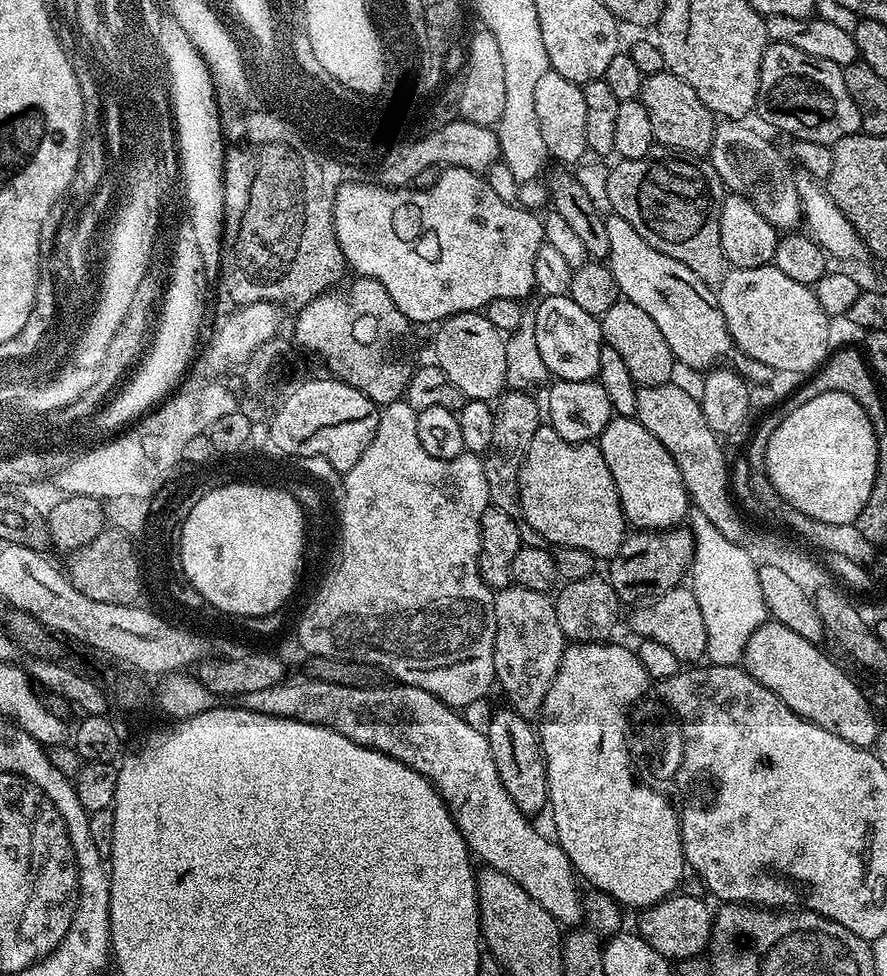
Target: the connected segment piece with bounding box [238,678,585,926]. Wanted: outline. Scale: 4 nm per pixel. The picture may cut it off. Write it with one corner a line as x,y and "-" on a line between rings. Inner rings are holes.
288,678
282,684
266,686
266,690
243,692
238,697
239,707
258,714
290,718
329,728
350,738
356,744
378,750
418,770
418,774
426,777
440,792
440,797
451,810
454,822
464,835
469,849
479,859
481,856
487,867
514,878
514,882
518,882
518,886
522,886
522,890
526,890
526,894
530,894
530,898
534,898
534,902
538,902
538,906
542,906
542,910
550,913
562,926
576,926
579,925
576,924
579,920
581,923
585,919
582,895
580,896
579,890
576,889
578,877
575,868
555,839
548,837
547,840
532,825
535,823
527,814
518,810
514,798
506,794
506,786
502,786
502,778
498,778
498,766
494,766
494,754
490,754
490,742
481,729
470,726
470,722
466,722
457,709
443,704
439,696
409,684
396,682
385,688
354,689
351,686
334,685
311,678
303,679

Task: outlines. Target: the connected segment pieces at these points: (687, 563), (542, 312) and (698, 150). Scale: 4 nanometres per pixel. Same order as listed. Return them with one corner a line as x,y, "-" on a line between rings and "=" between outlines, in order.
688,526
632,530
625,535
618,554
607,565
606,578
625,605
647,602
677,587
683,581
680,580
683,576
685,579
686,573
691,569
695,549
696,542
692,537
692,529
=
545,296
539,301
540,305
535,305
534,318
535,341
538,342
539,353
542,361
548,368
549,373
556,380
569,380
570,382
582,382
583,380
594,380
600,375
600,367
598,366
598,357
602,354
602,350
606,346
604,343
604,335
600,329
599,319
591,316
582,310
576,302
572,301
570,296
=
667,70
646,76
639,100
650,114
650,124
654,126
652,139
657,145
680,154
704,154
711,149
717,117
704,105
702,98
694,94
689,84
682,82
682,78

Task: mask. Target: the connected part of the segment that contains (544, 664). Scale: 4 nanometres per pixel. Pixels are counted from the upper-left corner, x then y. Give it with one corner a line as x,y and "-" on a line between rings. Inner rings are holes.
519,586
499,589
493,595
496,615
494,670
496,684
504,687
507,703
527,720
535,721
544,707
544,695
564,657
566,641
558,626
556,605
551,595

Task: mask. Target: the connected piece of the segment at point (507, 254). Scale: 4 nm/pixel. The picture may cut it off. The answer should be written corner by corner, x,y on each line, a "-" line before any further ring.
463,168
459,172
448,172
447,177
442,174
437,175
436,183
431,188
423,190
413,190
408,186
385,188
376,182
359,184
356,180
350,181
349,184
339,185
337,183
332,196
332,225
336,231
336,241
344,255
345,265
355,275
374,278
378,282
382,282
382,286
386,286
386,294
390,294
390,298
394,298
394,306
398,306
398,310
402,310
404,317
413,325
432,323
435,325
437,322
447,320
449,316
458,315
460,312
480,312
496,298
508,298
519,302
526,301
528,295
533,295
536,286
534,282
534,258
545,243
544,225
537,213
530,212
527,208
521,208
515,203
512,203
513,205
507,204
483,179
485,179
483,175

